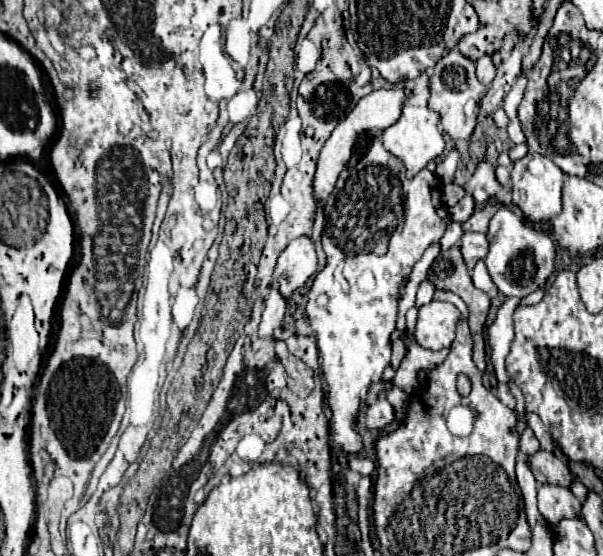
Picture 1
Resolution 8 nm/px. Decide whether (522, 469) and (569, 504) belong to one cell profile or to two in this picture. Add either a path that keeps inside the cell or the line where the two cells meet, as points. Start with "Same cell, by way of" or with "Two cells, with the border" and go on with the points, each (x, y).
Two cells, with the border (539, 485), (537, 491), (537, 505), (541, 517)

